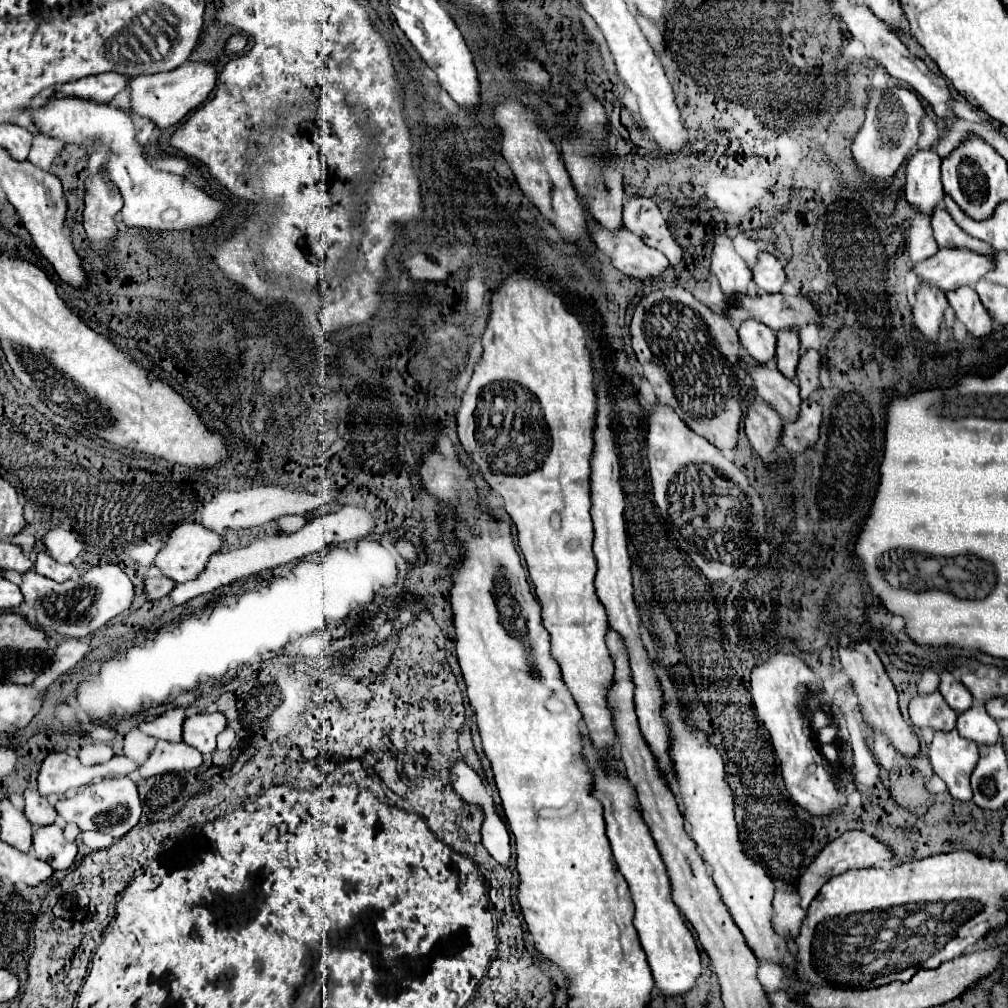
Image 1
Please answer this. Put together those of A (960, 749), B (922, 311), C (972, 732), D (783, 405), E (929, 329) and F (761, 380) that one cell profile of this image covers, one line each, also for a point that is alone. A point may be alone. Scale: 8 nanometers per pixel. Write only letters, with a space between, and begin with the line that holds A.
A
B E
C
D F

